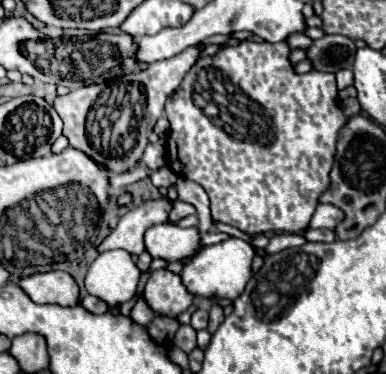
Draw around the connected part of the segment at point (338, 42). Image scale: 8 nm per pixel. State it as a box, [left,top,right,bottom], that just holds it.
[307,34,355,74]

